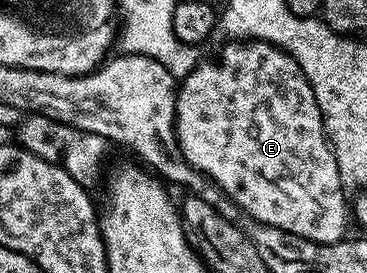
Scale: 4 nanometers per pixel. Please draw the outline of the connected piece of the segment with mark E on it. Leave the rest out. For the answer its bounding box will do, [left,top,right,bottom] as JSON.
[176,40,350,244]

